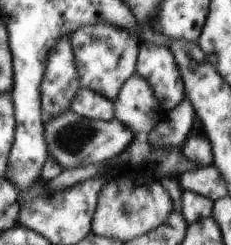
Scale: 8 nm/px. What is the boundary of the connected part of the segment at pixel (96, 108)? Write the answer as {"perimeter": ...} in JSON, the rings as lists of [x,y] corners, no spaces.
{"perimeter":[[[85,87],[79,88],[70,109],[87,119],[97,119],[97,121],[109,121],[115,117],[114,102],[103,97],[101,93],[95,93],[93,89]]]}

